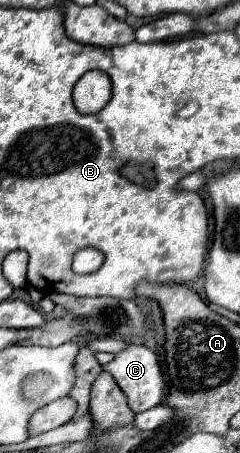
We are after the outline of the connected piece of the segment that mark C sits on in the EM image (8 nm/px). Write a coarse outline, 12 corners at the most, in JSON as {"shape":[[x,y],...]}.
{"shape":[[127,344],[103,366],[133,412],[165,400],[157,354]]}

